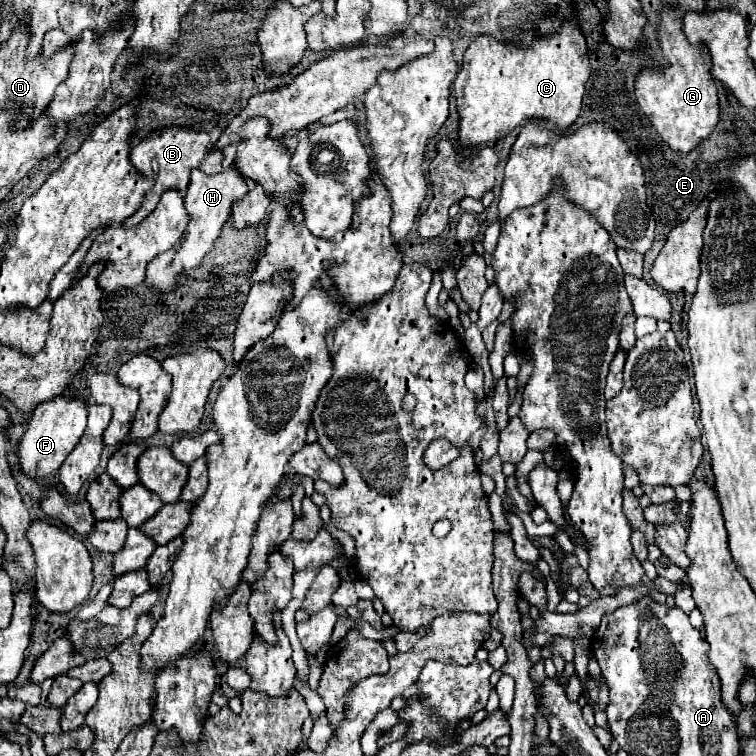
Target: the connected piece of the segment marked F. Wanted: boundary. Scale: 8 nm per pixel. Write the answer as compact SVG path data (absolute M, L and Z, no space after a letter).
M57 396L49 402L43 402L35 408L27 432L23 434L19 446L17 446L17 458L21 472L37 482L47 482L61 464L65 462L65 456L73 446L81 440L87 426L87 406L81 400L71 400L67 396Z

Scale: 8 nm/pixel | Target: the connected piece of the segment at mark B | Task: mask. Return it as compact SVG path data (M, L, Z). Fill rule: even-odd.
M167 126L167 128L159 130L155 136L149 136L145 140L141 140L137 146L133 146L129 152L129 162L133 164L133 168L139 174L143 174L145 178L151 178L155 184L149 190L149 194L145 196L141 210L137 210L133 214L133 218L129 218L129 222L125 222L125 228L135 228L143 218L147 218L163 192L177 190L177 192L185 194L191 170L199 168L199 164L203 162L203 158L207 156L209 150L211 150L211 140L205 132L195 132L189 128L179 128L179 126Z

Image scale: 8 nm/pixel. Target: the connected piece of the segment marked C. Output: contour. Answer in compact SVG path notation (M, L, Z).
M571 22L533 48L507 48L491 36L473 40L455 78L461 150L497 142L513 128L533 120L551 122L567 130L579 116L585 82L591 76L588 52L583 34Z

